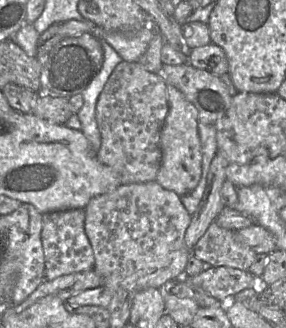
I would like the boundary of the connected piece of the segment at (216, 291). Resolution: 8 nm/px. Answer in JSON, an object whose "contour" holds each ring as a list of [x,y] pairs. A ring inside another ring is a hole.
{"contour":[[[224,266],[209,267],[194,277],[181,277],[179,280],[189,280],[222,304],[228,304],[235,294],[253,288],[254,285],[263,289],[269,287],[262,277],[253,276],[249,271]]]}

